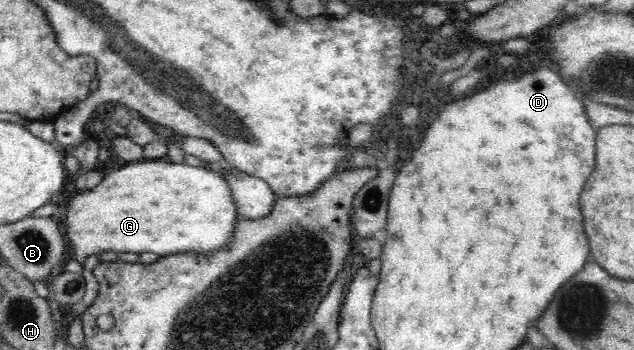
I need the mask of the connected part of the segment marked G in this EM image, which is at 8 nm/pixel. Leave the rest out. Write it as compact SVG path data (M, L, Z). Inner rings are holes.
M143 160L123 166L109 175L91 191L79 192L69 201L67 208L67 228L65 235L74 247L75 257L83 263L87 256L104 251L117 251L120 254L139 255L145 252L160 256L177 253L215 253L225 247L234 235L238 220L233 193L229 183L221 174L191 167L184 163L157 160Z

